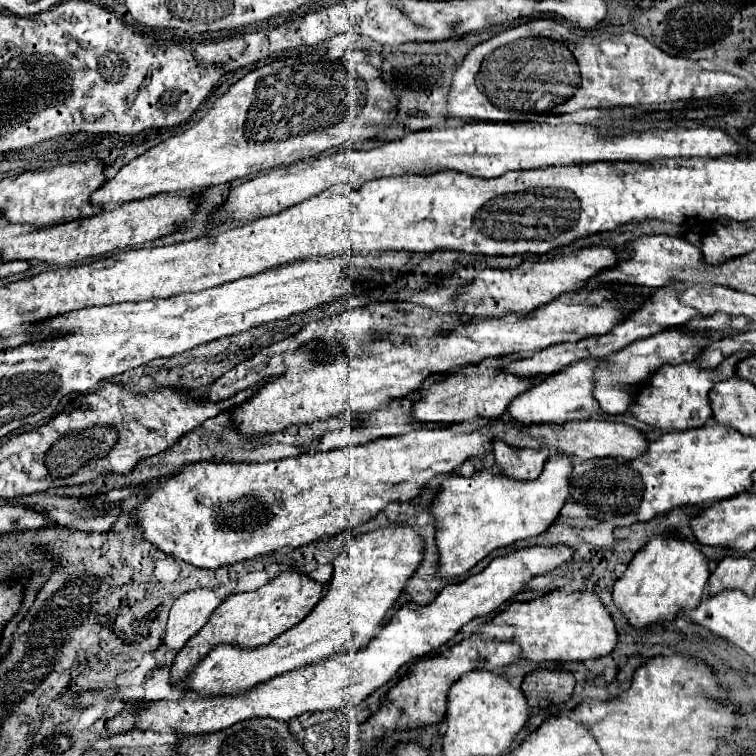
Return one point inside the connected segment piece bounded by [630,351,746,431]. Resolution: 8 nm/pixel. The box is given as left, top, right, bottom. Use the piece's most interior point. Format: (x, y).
(676, 399)

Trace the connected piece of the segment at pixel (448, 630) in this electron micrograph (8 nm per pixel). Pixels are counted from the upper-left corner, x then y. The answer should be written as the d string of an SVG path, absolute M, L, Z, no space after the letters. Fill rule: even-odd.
M556 545L556 547L530 547L530 549L518 549L512 551L504 557L494 559L482 573L478 575L470 575L466 581L456 583L456 585L446 585L440 595L430 603L430 605L416 605L416 603L404 603L392 617L390 621L380 629L380 633L368 643L368 647L360 649L358 653L336 653L330 659L324 659L320 663L312 663L306 665L298 671L290 671L284 675L278 675L274 679L270 679L268 683L260 683L254 689L240 693L240 695L222 695L222 697L210 697L210 699L180 699L180 701L148 701L144 703L142 709L126 709L122 711L118 717L110 719L106 723L106 727L112 733L122 733L128 731L132 727L138 729L152 729L158 733L214 733L214 731L222 731L238 721L250 719L250 717L272 717L272 719L280 719L280 721L288 721L292 717L298 717L306 711L326 711L326 709L340 709L346 705L360 705L368 695L372 695L378 687L382 687L384 683L388 683L396 671L416 659L416 657L424 657L430 651L442 647L444 643L448 643L462 625L466 625L468 621L476 619L476 617L486 617L492 611L496 611L502 603L506 603L510 597L514 597L516 593L520 593L526 583L536 577L536 575L544 575L552 569L556 569L560 563L566 563L572 557L572 549L566 545Z

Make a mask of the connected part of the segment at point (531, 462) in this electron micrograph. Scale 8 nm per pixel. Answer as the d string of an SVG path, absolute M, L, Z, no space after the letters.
M494 443L494 457L502 475L518 481L532 481L542 473L550 451L546 447L540 451L512 451L504 447L504 443Z

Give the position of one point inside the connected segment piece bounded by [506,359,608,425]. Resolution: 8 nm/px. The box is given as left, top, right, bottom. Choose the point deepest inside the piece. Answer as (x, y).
(567, 396)

